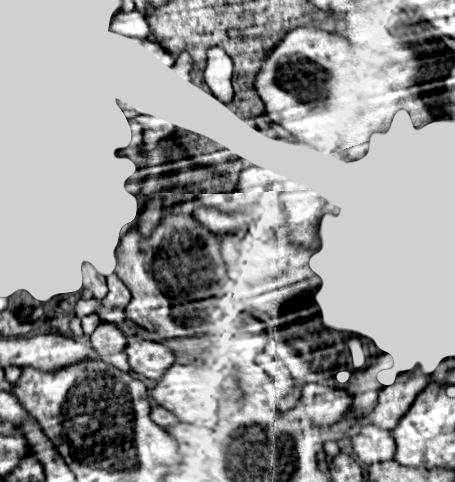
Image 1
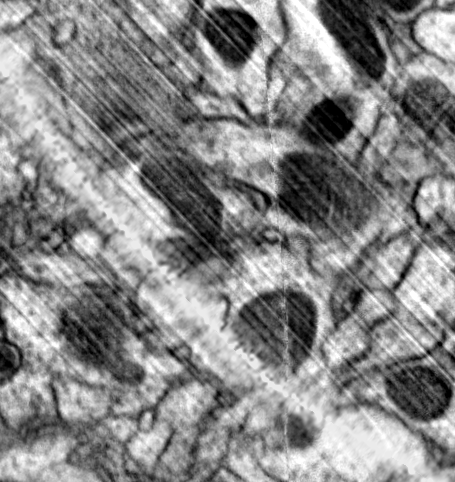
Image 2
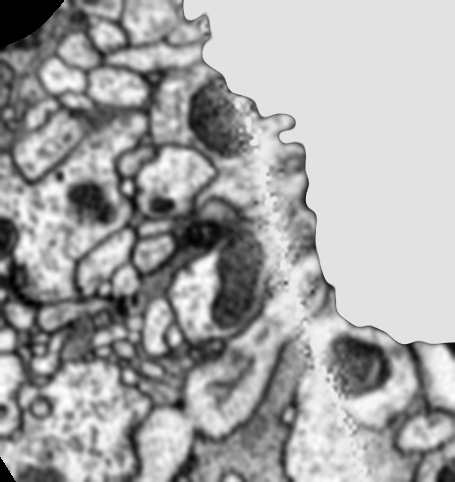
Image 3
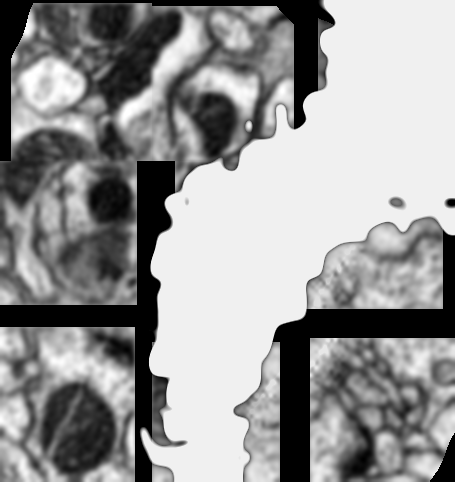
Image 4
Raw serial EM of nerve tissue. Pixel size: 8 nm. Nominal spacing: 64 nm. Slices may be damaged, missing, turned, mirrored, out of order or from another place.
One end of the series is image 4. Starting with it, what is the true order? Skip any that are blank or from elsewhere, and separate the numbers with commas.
4, 3, 2, 1

